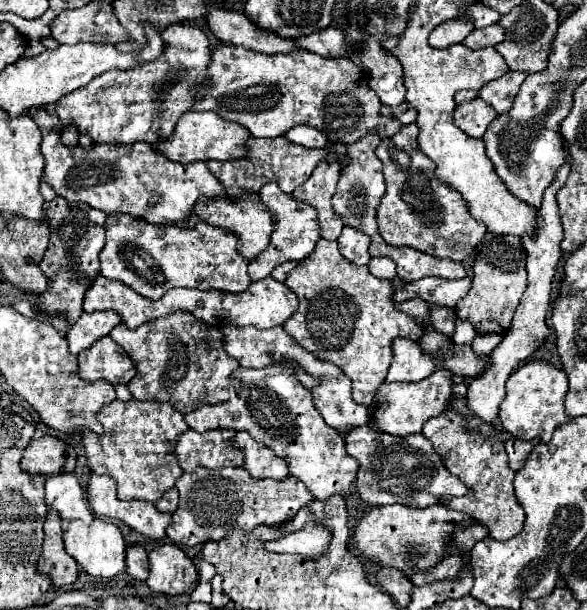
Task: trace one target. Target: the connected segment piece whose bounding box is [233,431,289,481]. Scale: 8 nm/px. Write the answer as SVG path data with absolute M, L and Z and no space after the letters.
M239 431L233 441L239 449L243 449L245 469L251 473L251 477L255 477L255 479L271 477L277 481L283 481L289 477L287 459L277 457L273 453L273 449L269 449L267 445L253 441L245 431Z

